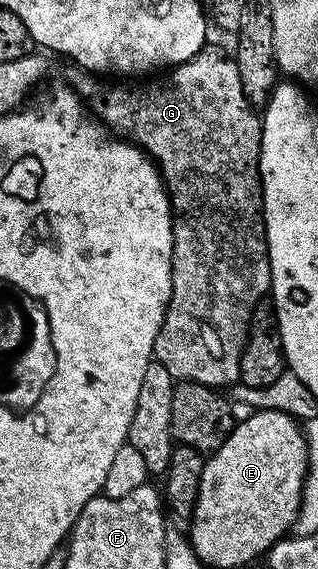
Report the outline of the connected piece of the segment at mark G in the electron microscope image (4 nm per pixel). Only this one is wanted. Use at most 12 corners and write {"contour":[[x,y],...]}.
{"contour":[[206,44],[151,82],[78,72],[174,215],[153,361],[240,379],[270,294],[262,124]]}

